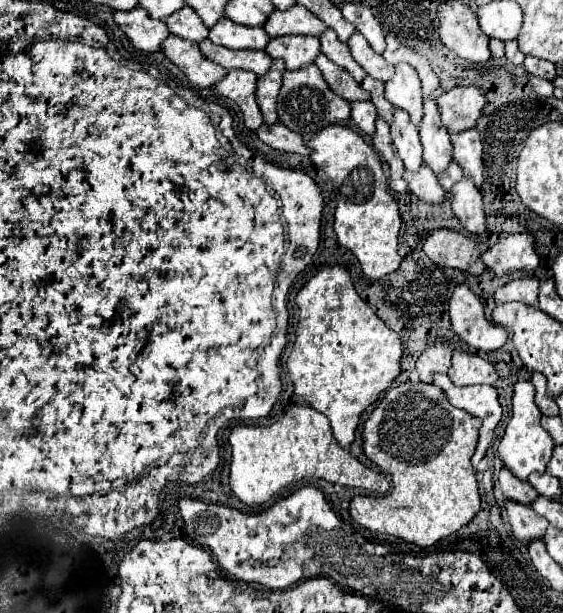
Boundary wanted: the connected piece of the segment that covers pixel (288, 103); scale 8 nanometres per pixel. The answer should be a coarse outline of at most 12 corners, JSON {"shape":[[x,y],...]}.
{"shape":[[317,65],[285,71],[281,123],[309,139],[347,121],[351,103]]}

